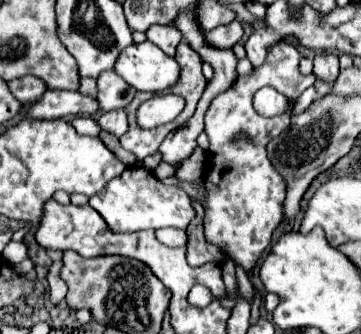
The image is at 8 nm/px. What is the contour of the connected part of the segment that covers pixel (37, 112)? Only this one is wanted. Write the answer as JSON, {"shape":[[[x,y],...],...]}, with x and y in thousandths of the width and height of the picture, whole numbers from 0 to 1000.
{"shape":[[[133,269],[83,329],[83,353],[111,359],[161,359],[161,353],[205,353],[205,347],[260,347],[277,329],[271,299],[255,287],[233,287],[227,275],[183,275],[183,269]]]}

